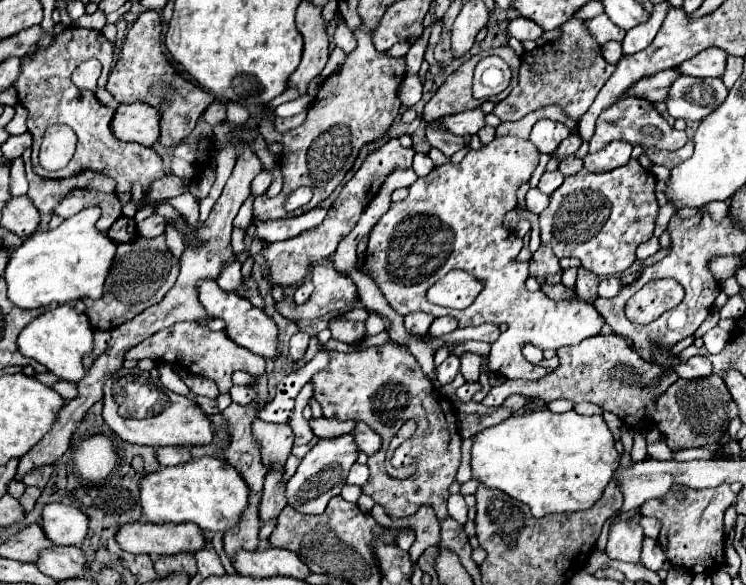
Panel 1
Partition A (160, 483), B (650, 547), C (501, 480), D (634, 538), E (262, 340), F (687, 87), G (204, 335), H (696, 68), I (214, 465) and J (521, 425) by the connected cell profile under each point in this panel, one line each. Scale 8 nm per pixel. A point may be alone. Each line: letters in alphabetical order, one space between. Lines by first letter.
A I
B
C J
D
E
F
G
H

